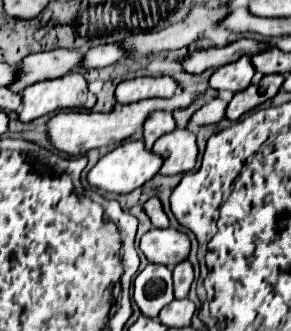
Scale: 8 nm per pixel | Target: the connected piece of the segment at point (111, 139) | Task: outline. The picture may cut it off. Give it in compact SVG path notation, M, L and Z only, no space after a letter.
M181 92L175 94L169 100L157 100L157 98L149 98L149 100L139 100L137 104L129 104L129 106L121 106L115 104L115 108L107 114L97 114L97 112L57 112L49 124L47 124L47 132L51 136L51 142L57 150L69 154L69 156L79 156L85 154L91 148L101 148L101 146L115 146L125 142L127 138L131 138L137 130L143 130L145 120L149 118L149 114L157 112L157 110L165 110L165 112L175 112L181 108L191 106L195 100L199 98L199 94L189 94L189 92Z

